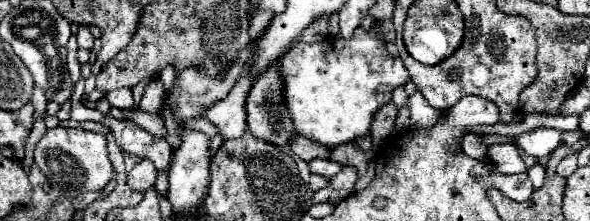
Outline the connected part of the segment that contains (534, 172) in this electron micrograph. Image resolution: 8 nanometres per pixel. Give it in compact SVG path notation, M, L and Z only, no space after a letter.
M536 162L536 164L530 166L526 172L528 172L528 176L530 176L534 188L540 188L542 182L544 182L544 166L542 166L540 162Z

